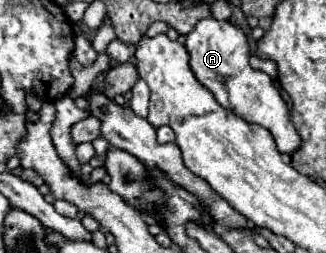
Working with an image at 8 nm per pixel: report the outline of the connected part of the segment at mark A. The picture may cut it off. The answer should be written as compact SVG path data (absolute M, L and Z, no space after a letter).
M212 16L198 20L190 36L186 36L186 50L190 54L190 66L196 78L216 96L216 100L224 106L234 110L250 124L264 126L272 132L276 146L280 152L290 154L300 146L300 136L296 134L284 100L280 98L278 90L272 84L272 78L264 72L252 70L250 60L250 46L248 36L242 28L234 26L228 20L216 20Z

